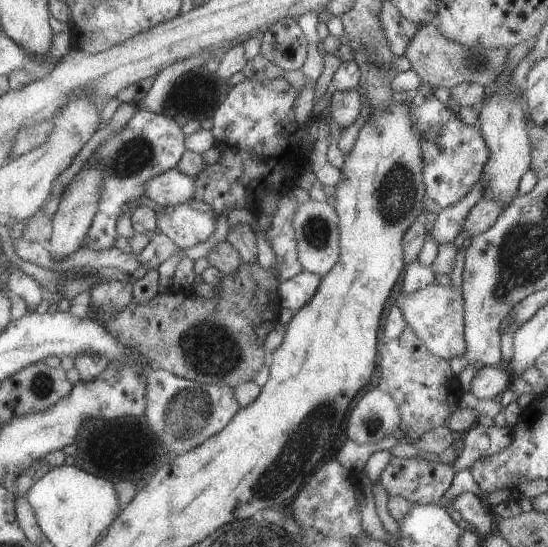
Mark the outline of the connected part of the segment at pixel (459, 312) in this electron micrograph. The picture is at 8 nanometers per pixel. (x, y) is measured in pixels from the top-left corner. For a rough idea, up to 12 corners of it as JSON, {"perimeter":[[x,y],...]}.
{"perimeter":[[434,281],[399,294],[406,327],[448,362],[465,351],[464,301]]}

